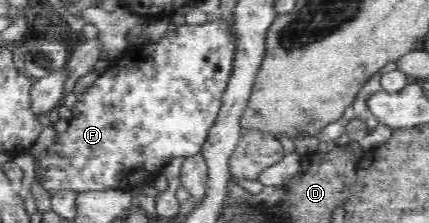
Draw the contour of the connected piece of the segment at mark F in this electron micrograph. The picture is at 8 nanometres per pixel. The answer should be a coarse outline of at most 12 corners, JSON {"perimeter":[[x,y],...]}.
{"perimeter":[[226,21],[131,44],[35,167],[45,197],[132,191],[199,155]]}

